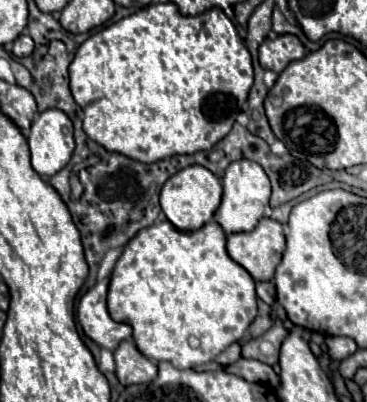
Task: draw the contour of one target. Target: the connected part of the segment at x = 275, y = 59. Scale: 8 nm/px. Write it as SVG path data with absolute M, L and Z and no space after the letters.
M282 34L276 38L266 38L258 50L258 60L262 68L272 72L282 72L290 62L304 56L302 42L292 34Z

